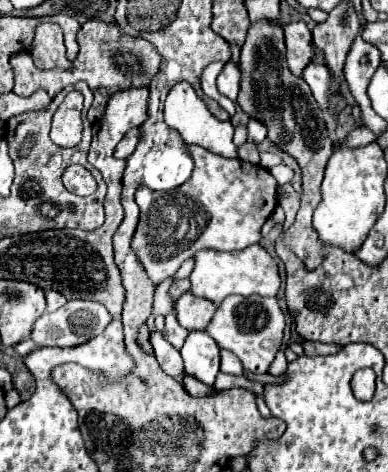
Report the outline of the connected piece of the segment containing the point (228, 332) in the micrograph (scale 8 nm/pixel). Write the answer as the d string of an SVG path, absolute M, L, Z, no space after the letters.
M227 296L223 300L207 326L207 334L219 344L219 348L233 352L245 370L253 374L265 374L281 348L285 330L285 316L277 304L277 298L263 298L263 296Z

